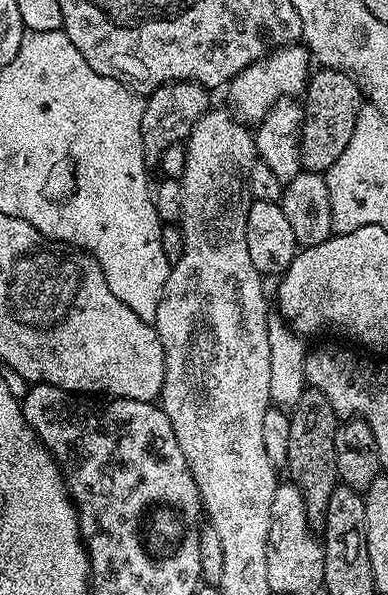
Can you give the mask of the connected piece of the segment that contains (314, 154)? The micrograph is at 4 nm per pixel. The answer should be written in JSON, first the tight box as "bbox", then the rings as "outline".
{"bbox":[299,68,365,174],"outline":[[[319,68],[310,75],[301,105],[303,127],[299,137],[299,165],[304,171],[323,174],[337,164],[337,156],[341,156],[349,145],[353,124],[357,124],[359,110],[365,105],[363,91],[354,77],[344,70]]]}

